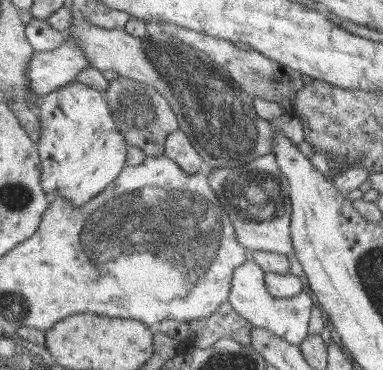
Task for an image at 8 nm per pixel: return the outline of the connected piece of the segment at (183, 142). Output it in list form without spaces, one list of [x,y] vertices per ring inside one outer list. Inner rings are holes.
[[[181,128],[167,138],[167,156],[175,160],[176,164],[189,176],[199,173],[204,168],[203,158],[193,148],[190,136],[187,136]]]

